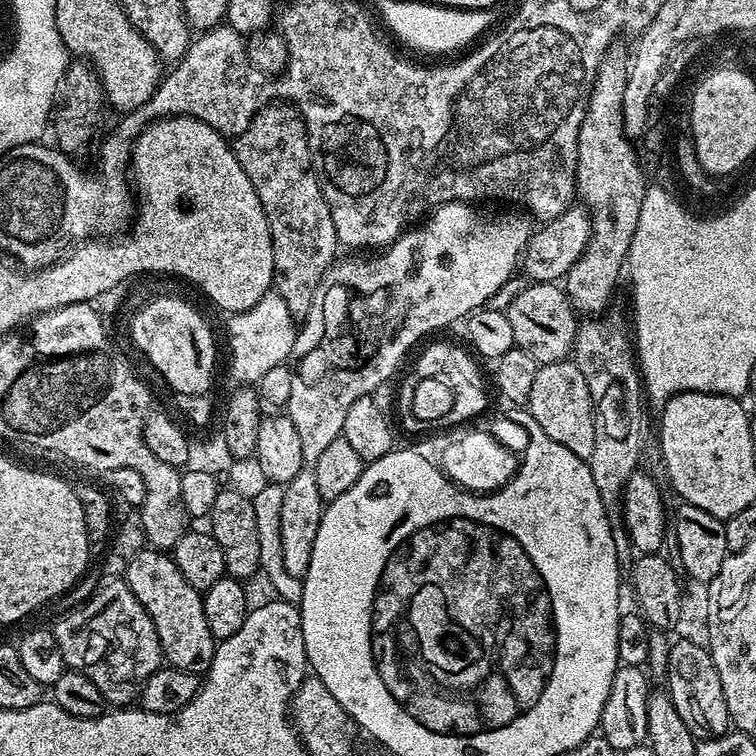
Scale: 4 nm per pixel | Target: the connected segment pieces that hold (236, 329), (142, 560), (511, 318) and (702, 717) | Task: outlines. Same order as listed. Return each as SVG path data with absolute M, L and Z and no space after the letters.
M275 290L245 312L237 312L228 324L228 348L232 351L232 372L240 382L259 382L274 366L285 363L296 344L297 321L292 318L286 302Z
M143 550L129 561L128 569L122 576L128 589L136 595L138 602L142 602L154 622L163 659L173 668L207 673L218 642L210 634L210 626L206 626L201 593L190 586L186 578L182 578L182 570L178 570L171 555L164 550Z
M559 283L527 285L506 305L510 330L514 330L514 345L526 350L540 364L568 360L573 355L578 327L577 313L567 291Z
M677 639L670 650L666 683L666 693L674 709L678 710L686 729L690 730L697 742L725 736L730 731L726 694L722 694L722 678L718 678L718 670L707 648Z

